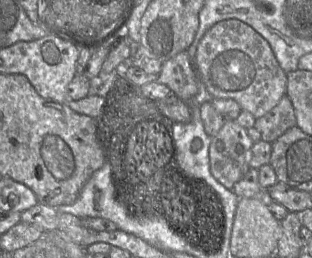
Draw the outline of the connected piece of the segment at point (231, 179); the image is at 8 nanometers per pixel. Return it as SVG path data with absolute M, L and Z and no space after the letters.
M226 119L221 130L211 138L210 170L214 178L227 189L233 190L235 184L250 170L253 145L247 129L230 119Z

